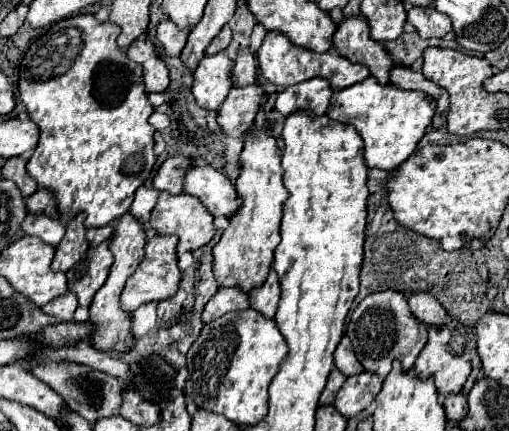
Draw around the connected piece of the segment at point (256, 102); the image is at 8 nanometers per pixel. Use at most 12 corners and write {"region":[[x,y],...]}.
{"region":[[232,88],[216,116],[222,134],[242,136],[254,124],[264,92]]}

